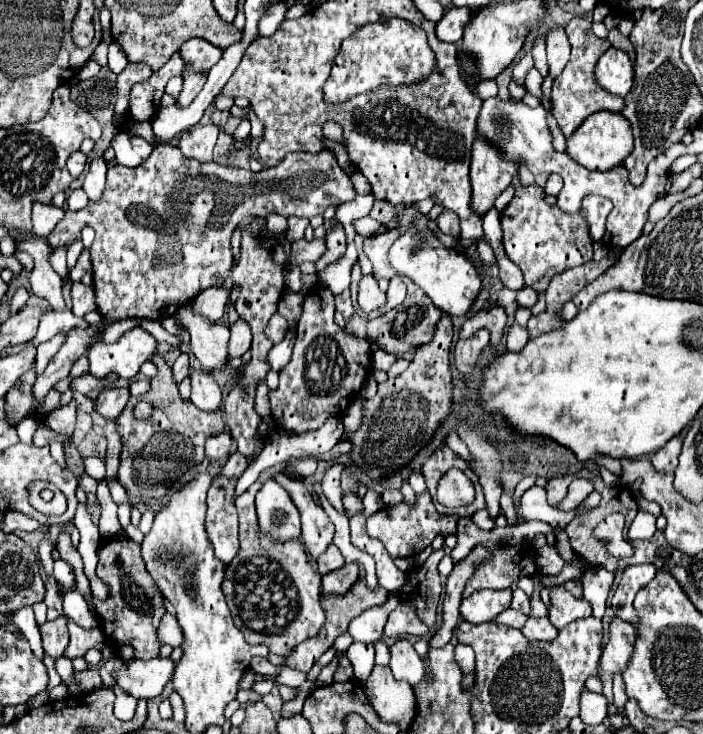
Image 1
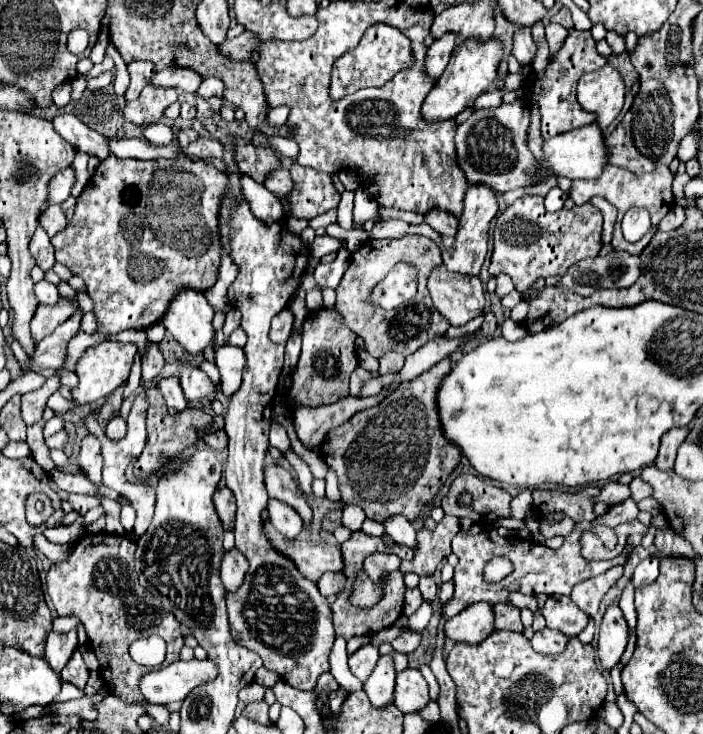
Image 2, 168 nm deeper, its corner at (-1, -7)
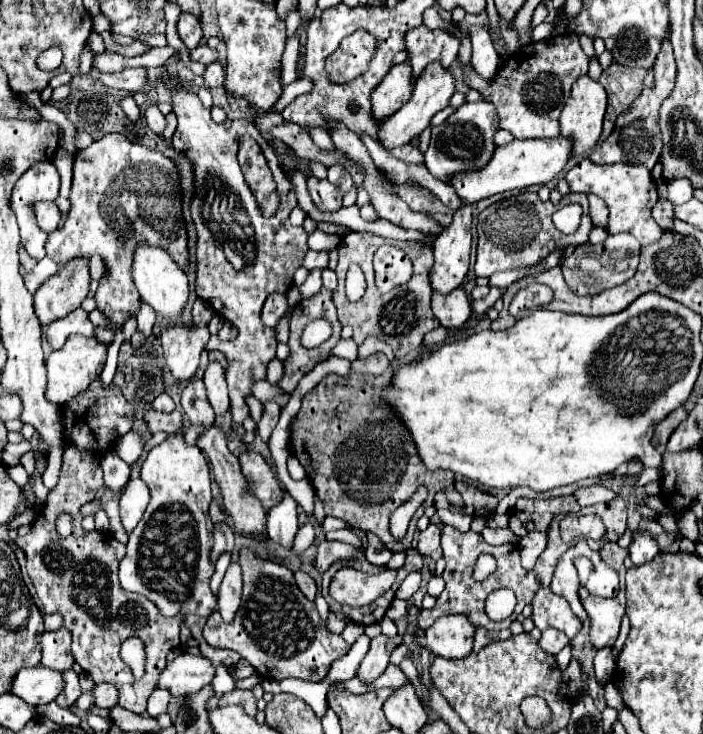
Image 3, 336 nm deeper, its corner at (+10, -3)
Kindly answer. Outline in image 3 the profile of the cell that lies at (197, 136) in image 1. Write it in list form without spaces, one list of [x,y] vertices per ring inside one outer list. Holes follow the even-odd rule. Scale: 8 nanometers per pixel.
[[[148,104],[146,110],[144,110],[144,114],[146,114],[146,124],[148,124],[148,128],[150,128],[152,132],[160,134],[160,132],[164,130],[164,126],[166,126],[166,120],[164,120],[164,114],[158,110],[158,106],[156,106],[156,104]]]

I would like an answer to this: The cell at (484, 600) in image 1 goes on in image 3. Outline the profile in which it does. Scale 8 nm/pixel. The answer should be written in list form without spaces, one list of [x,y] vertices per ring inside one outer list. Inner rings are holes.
[[[444,616],[424,632],[422,646],[434,656],[458,660],[472,652],[474,628],[464,620],[464,616]]]

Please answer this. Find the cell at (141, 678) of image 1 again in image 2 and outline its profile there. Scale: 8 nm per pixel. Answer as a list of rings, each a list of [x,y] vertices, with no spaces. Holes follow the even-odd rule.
[[[177,660],[165,668],[143,674],[139,680],[139,690],[149,704],[171,704],[171,702],[183,700],[187,696],[187,692],[191,692],[193,688],[203,684],[203,680],[213,680],[215,672],[217,672],[217,668],[209,660],[201,660],[201,662],[199,660],[189,660],[189,662]]]

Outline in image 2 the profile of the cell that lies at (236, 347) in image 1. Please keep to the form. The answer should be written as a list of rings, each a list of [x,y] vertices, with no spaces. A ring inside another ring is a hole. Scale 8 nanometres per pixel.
[[[221,346],[215,352],[215,364],[221,372],[221,390],[231,396],[239,384],[241,384],[241,374],[247,364],[245,352],[239,346]]]

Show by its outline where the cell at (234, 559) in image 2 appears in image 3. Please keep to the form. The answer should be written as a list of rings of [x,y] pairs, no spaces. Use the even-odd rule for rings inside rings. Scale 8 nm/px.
[[[234,562],[226,572],[218,594],[218,612],[224,622],[230,624],[234,620],[240,608],[240,600],[242,600],[242,572],[240,566]]]

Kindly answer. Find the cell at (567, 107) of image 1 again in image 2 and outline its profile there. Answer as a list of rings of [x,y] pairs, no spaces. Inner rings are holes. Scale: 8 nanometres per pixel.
[[[571,28],[565,40],[565,46],[559,50],[559,54],[549,62],[545,78],[539,80],[537,76],[531,76],[523,86],[525,86],[525,94],[527,94],[527,102],[537,100],[541,106],[541,134],[543,138],[553,138],[557,134],[563,134],[567,130],[573,128],[581,128],[587,126],[591,122],[595,122],[595,114],[585,112],[579,102],[577,102],[577,80],[591,70],[591,66],[605,66],[607,58],[601,56],[595,48],[595,40],[591,36],[589,30],[575,30]]]

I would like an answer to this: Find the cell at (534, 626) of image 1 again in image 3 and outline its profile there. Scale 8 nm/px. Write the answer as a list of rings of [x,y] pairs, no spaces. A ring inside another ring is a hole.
[[[544,630],[542,638],[538,640],[540,648],[544,648],[548,654],[558,654],[564,646],[568,646],[568,642],[570,642],[570,638],[556,630]]]

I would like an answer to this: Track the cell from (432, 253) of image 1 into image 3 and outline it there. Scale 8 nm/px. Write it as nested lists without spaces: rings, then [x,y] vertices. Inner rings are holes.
[[[458,288],[456,292],[450,292],[448,296],[438,296],[438,292],[434,292],[432,312],[446,328],[464,328],[464,324],[472,316],[470,302],[462,288]]]

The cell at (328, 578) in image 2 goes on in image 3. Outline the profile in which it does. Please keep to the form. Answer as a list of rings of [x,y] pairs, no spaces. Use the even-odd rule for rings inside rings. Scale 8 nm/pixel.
[[[298,570],[298,572],[294,572],[294,580],[296,580],[296,586],[302,590],[302,594],[308,600],[314,600],[314,596],[316,596],[316,582],[314,582],[314,578],[304,574],[302,570]]]

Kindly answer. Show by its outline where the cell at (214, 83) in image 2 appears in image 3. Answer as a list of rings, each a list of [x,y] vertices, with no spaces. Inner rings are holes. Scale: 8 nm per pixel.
[[[212,62],[210,66],[206,66],[204,72],[204,84],[208,84],[210,88],[218,88],[224,82],[224,68],[220,62]]]

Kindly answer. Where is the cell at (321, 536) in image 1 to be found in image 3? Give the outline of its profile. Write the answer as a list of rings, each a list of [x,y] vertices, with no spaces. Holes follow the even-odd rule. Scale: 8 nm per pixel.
[[[248,450],[240,454],[240,468],[246,478],[248,490],[262,502],[264,510],[270,510],[278,500],[282,500],[284,490],[280,488],[272,468],[258,452]]]

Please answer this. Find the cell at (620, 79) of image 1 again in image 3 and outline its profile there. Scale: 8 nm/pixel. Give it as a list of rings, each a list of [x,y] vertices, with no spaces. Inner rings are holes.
[[[590,76],[576,80],[572,96],[560,114],[560,134],[572,140],[572,154],[588,152],[600,138],[606,112],[606,92]]]

